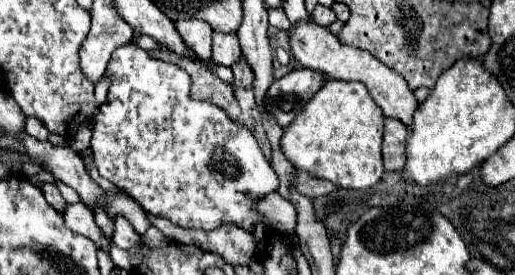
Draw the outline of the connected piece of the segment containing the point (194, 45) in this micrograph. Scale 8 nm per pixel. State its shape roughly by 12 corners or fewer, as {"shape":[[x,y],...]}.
{"shape":[[207,21],[175,23],[179,35],[201,59],[211,59],[213,29]]}

